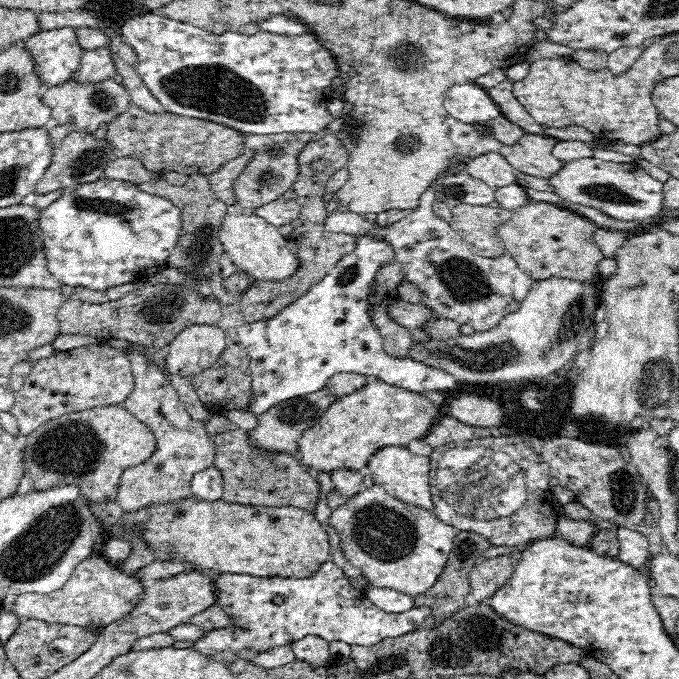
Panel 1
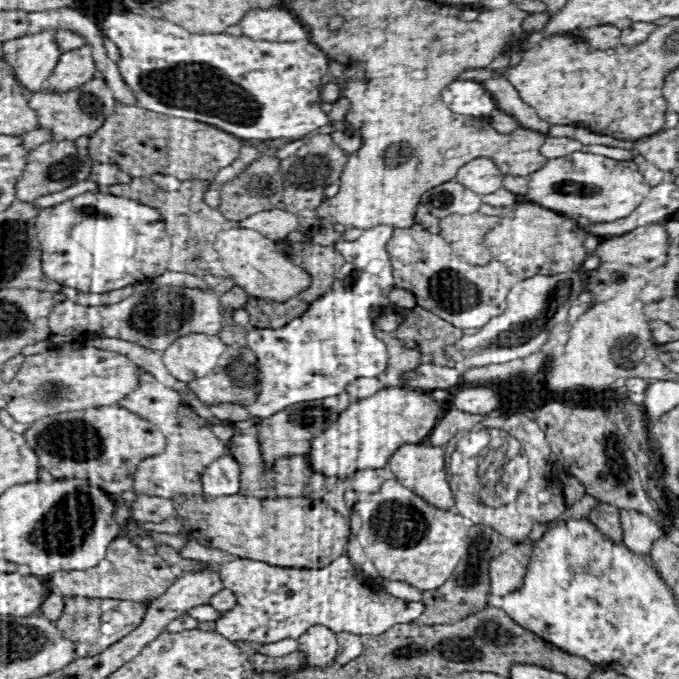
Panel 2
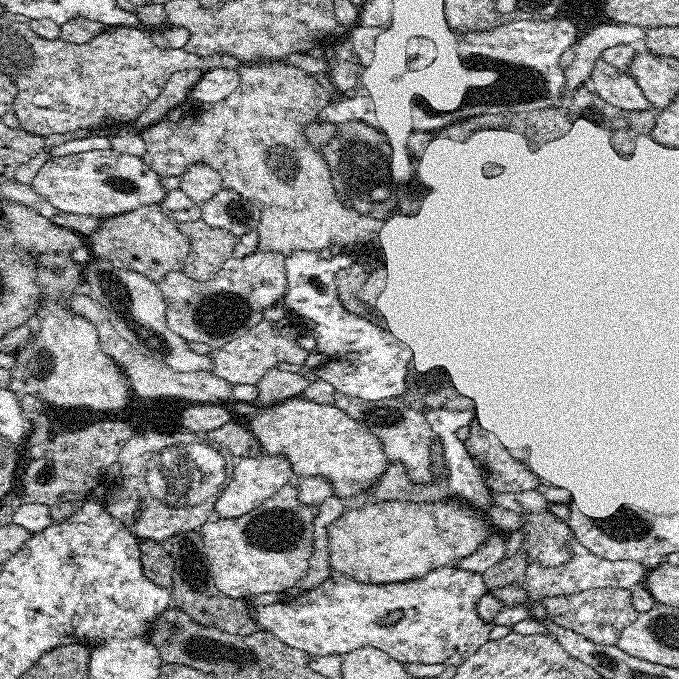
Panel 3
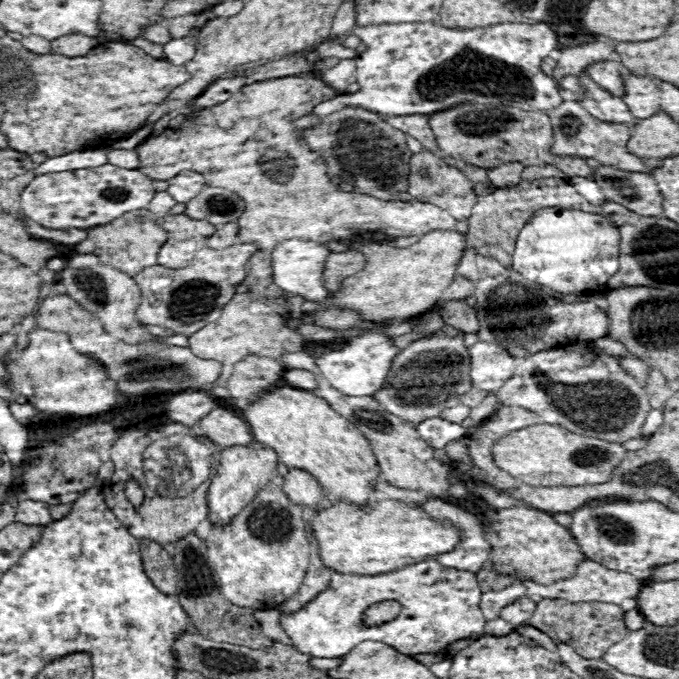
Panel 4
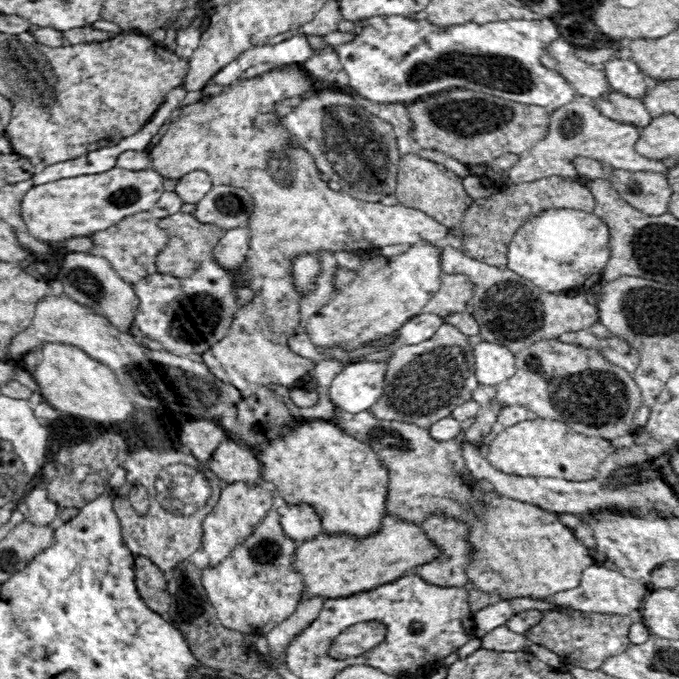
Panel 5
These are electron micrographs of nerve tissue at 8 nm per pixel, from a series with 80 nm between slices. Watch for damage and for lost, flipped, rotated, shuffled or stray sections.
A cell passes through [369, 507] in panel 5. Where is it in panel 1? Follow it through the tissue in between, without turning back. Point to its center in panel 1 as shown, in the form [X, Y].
[345, 438]

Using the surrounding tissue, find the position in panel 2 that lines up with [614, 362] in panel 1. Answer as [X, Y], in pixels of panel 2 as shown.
[589, 334]

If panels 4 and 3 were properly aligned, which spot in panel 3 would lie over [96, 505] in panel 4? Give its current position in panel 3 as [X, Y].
[98, 506]

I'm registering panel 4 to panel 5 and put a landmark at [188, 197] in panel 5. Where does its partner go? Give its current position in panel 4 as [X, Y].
[181, 197]

